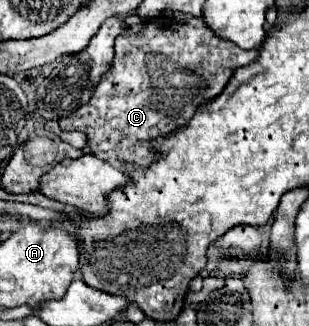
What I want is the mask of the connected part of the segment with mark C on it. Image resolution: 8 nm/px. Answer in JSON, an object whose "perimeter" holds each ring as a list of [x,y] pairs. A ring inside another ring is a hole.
{"perimeter":[[[195,17],[189,21],[169,21],[169,19],[143,21],[139,25],[127,27],[115,39],[113,65],[103,75],[101,83],[95,87],[91,101],[79,107],[69,117],[63,117],[59,125],[63,131],[77,129],[87,133],[87,141],[89,141],[89,147],[93,149],[93,155],[113,165],[115,169],[123,171],[129,163],[131,165],[135,163],[135,167],[147,169],[155,161],[155,157],[159,157],[159,153],[151,149],[151,141],[157,137],[165,137],[173,133],[175,129],[187,125],[193,113],[205,101],[211,101],[219,93],[223,93],[235,69],[249,65],[253,61],[257,61],[257,49],[245,51],[241,47],[235,47],[231,41],[213,35],[213,31]]]}

